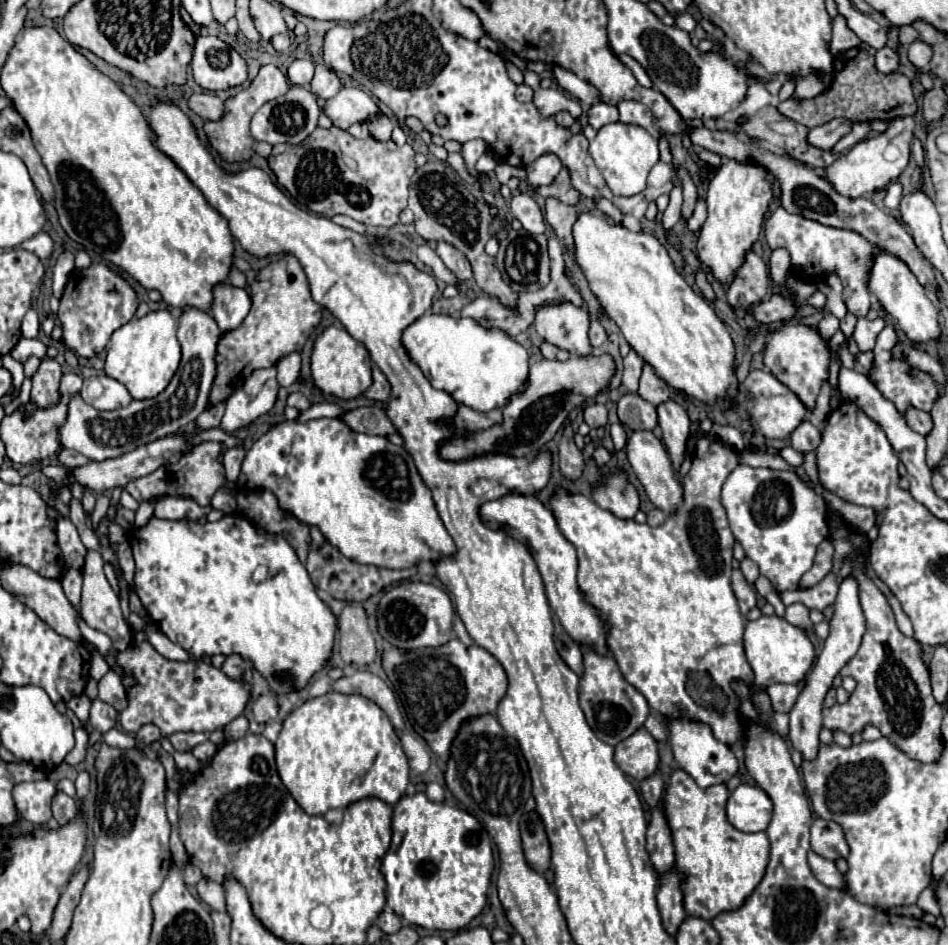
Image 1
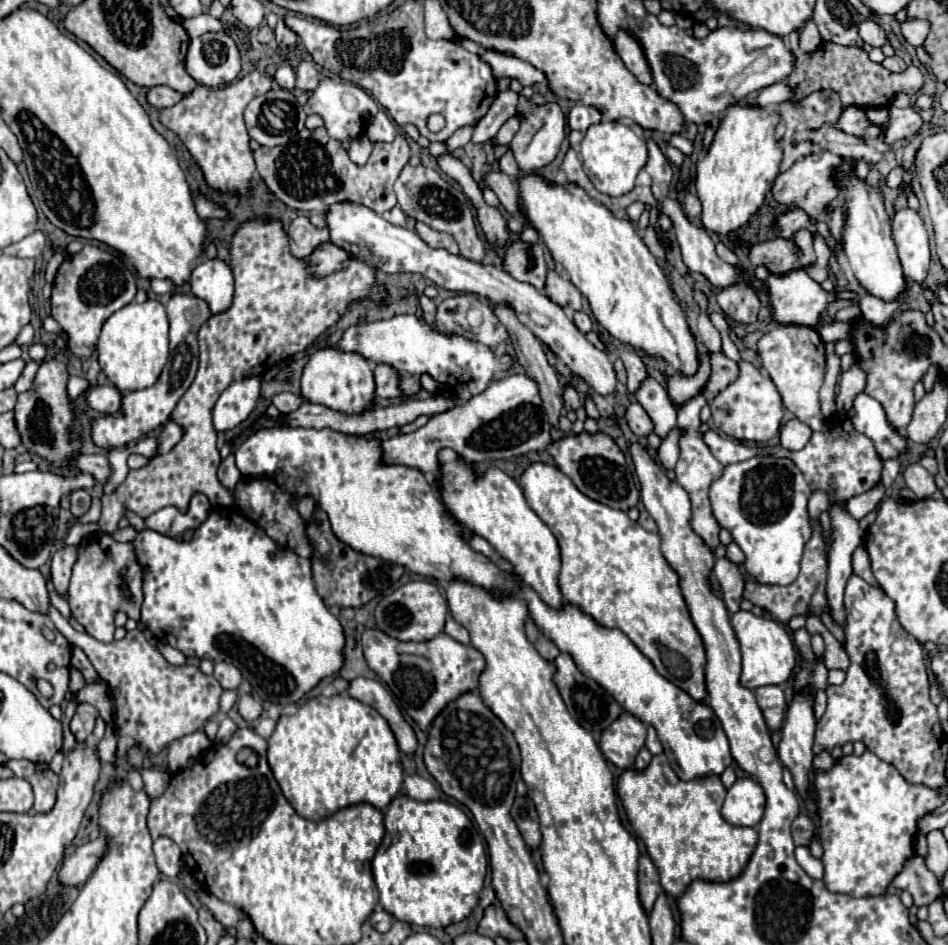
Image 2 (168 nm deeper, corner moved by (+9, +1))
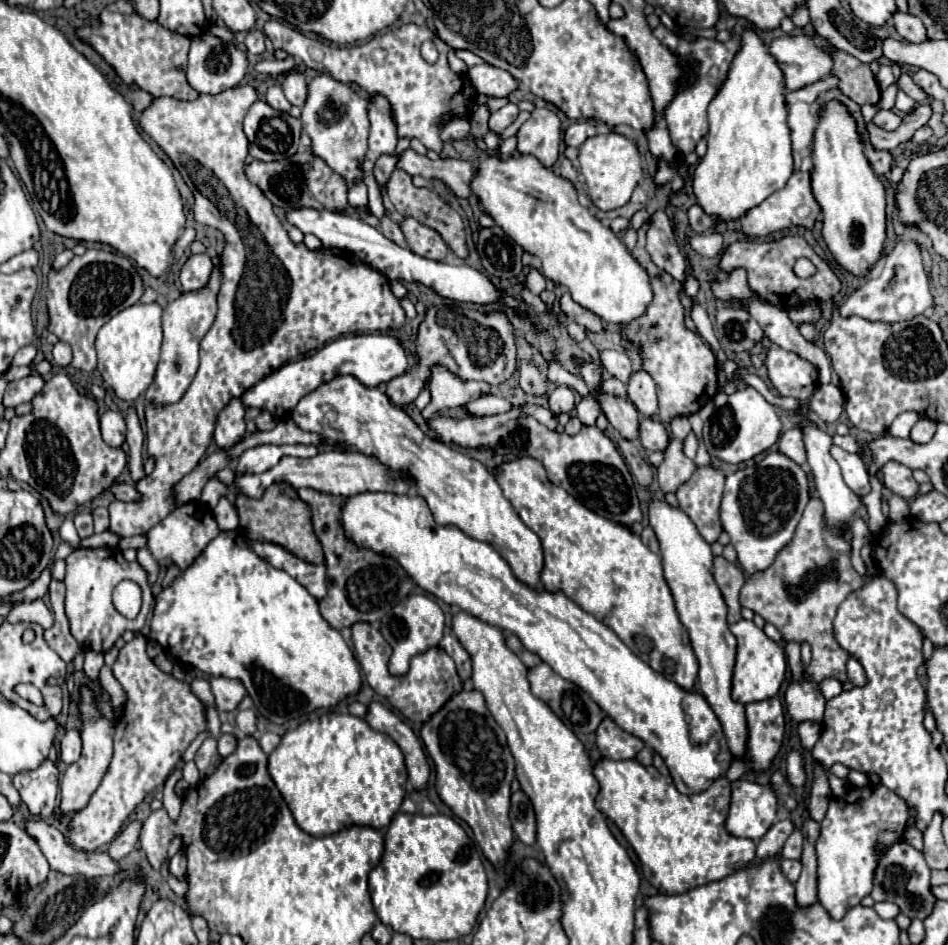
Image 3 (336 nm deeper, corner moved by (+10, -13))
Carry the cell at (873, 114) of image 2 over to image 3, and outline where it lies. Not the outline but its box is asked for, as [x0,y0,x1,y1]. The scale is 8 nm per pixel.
[873,110,901,132]

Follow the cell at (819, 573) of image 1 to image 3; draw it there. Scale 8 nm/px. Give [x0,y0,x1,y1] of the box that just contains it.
[741,496,863,682]

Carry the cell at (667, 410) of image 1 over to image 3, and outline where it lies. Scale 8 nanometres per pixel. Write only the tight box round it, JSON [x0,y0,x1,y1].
[627,370,659,416]

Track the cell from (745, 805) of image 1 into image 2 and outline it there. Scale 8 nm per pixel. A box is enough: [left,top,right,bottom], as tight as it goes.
[722,776,766,826]

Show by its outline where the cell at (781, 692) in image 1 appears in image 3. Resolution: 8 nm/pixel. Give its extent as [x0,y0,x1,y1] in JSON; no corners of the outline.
[727,698,785,782]

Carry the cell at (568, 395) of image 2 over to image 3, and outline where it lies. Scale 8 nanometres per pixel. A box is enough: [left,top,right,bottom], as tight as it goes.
[549,386,575,414]

